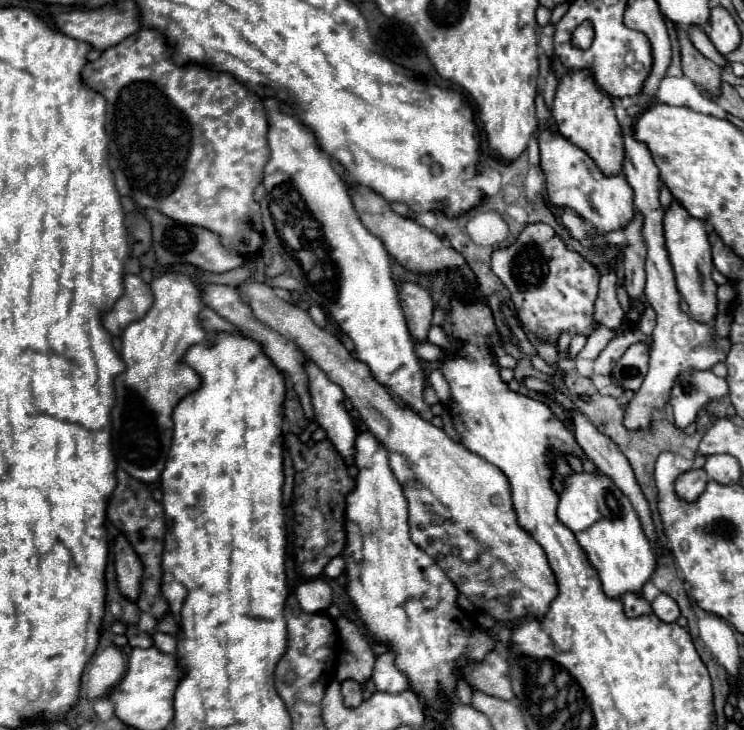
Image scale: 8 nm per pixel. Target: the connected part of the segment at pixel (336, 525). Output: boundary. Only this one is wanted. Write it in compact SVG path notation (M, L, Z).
M287 435L285 437L287 441L287 447L289 447L289 455L293 459L293 469L295 469L295 487L293 487L293 495L297 493L297 499L295 499L295 521L297 521L297 527L293 531L293 549L295 549L295 565L297 565L297 571L299 575L303 575L305 579L315 579L315 577L321 577L323 575L323 569L325 565L337 557L345 543L347 543L347 537L345 537L345 497L355 489L355 481L349 477L349 471L347 471L347 465L343 463L341 455L335 451L335 447L331 445L329 439L323 439L319 443L315 443L313 447L307 447L303 443L299 443L299 439L295 435Z

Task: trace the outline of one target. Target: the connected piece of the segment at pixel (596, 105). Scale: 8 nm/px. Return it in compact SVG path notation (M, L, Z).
M569 69L561 77L551 113L557 121L559 133L573 145L581 147L591 159L595 159L595 163L605 175L615 175L621 171L621 163L623 163L621 125L613 113L609 95L601 91L601 87L593 81L589 69Z

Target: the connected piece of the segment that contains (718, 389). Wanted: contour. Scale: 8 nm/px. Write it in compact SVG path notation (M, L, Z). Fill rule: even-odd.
M693 371L677 377L671 391L671 407L677 427L687 427L699 415L699 411L713 399L727 397L725 379L713 375L713 371Z

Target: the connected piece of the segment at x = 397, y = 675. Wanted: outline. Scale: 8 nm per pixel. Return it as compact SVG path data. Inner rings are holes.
M387 651L387 653L377 657L371 679L379 691L393 693L393 695L403 693L409 685L409 679L405 677L405 673L401 673L395 665L395 653L393 651Z

